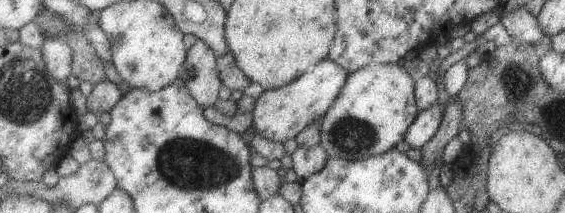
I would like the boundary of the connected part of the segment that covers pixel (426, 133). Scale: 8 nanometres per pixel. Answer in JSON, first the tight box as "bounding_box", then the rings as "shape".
{"bounding_box":[404,101,443,149],"shape":[[[436,101],[429,109],[419,111],[415,123],[407,130],[404,140],[411,148],[421,149],[439,129],[443,117],[443,107]]]}

